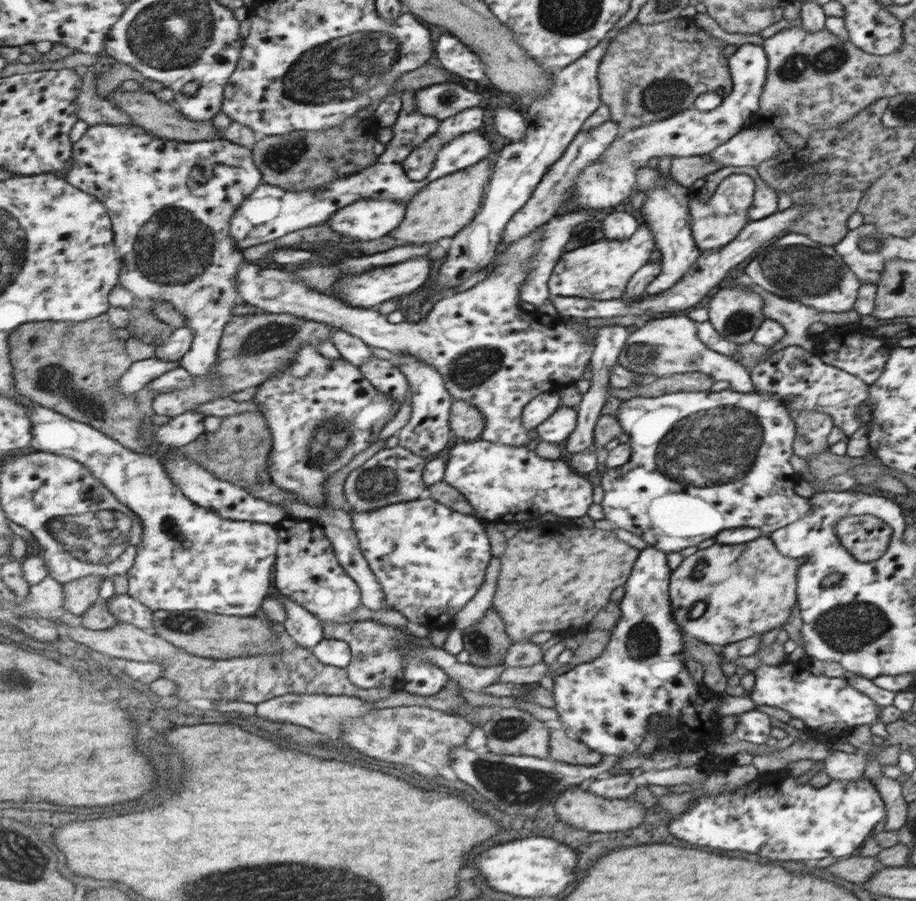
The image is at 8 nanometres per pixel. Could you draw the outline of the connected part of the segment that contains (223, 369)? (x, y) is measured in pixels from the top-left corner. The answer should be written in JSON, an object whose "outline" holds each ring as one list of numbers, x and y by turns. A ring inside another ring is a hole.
{"outline":[[262,311,261,314,234,316,225,328,224,335,220,342,220,351,216,360,216,373,212,376,218,386,228,388,230,392,241,392,251,386,258,387,265,381,268,381,273,375,290,367,290,364,296,359,301,347,306,344,315,345,316,348,325,340,332,342,330,326,325,323,319,323,301,319,300,317,287,314,272,314]]}

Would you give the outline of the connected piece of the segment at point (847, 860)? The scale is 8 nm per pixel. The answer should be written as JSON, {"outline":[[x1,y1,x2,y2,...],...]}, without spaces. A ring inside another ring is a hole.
{"outline":[[858,854,838,859,829,864,825,872,847,882,864,883,875,871,883,867,885,866,882,866,874,856,863,857]]}

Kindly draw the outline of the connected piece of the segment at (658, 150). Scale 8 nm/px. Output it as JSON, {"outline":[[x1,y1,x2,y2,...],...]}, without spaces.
{"outline":[[747,40,739,45,728,57,728,71,733,81,731,91,718,107,709,111,681,111,617,135,594,162,578,172,569,199,561,203,553,217,563,214,565,210,610,212,617,205,627,205,637,193,636,168,646,165,647,160,658,160,661,156,673,158,702,155,729,140,734,133,742,130,743,121,757,112,757,100,760,100,759,92,763,90,767,78,767,66,767,54,761,50,761,46,757,46,757,40]]}

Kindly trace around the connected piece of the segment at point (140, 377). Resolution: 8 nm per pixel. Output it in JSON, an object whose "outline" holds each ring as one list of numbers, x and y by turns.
{"outline":[[156,356,150,359,135,361,133,366,129,368,129,372,126,372,125,376,118,380,116,384,118,386,118,394,127,394,128,396,137,394,141,388,145,388,146,384,155,380,158,376,179,367,182,367,180,360,167,362]]}

